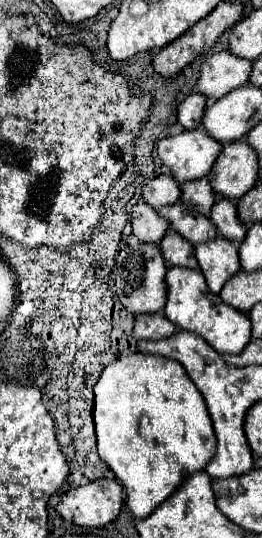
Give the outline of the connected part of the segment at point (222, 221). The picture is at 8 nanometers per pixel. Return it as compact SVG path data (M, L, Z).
M220 199L214 203L212 213L210 213L210 221L218 229L218 233L224 239L230 239L232 243L240 243L246 235L246 227L240 223L240 219L236 215L236 205L228 199Z

